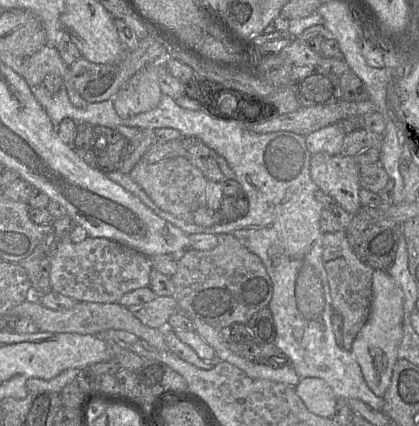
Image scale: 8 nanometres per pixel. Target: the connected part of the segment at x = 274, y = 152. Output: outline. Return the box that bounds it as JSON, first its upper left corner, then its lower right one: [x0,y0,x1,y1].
[32,84,383,410]

